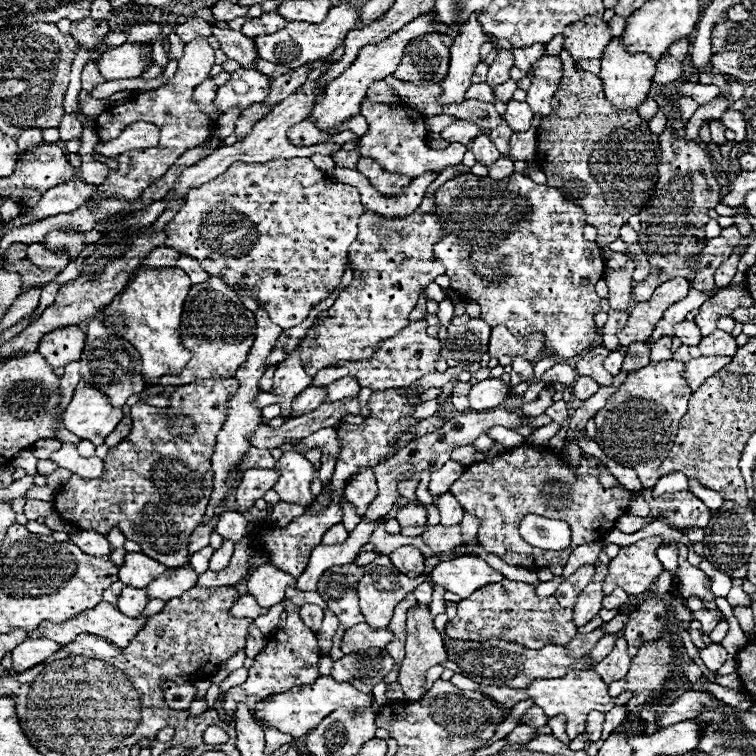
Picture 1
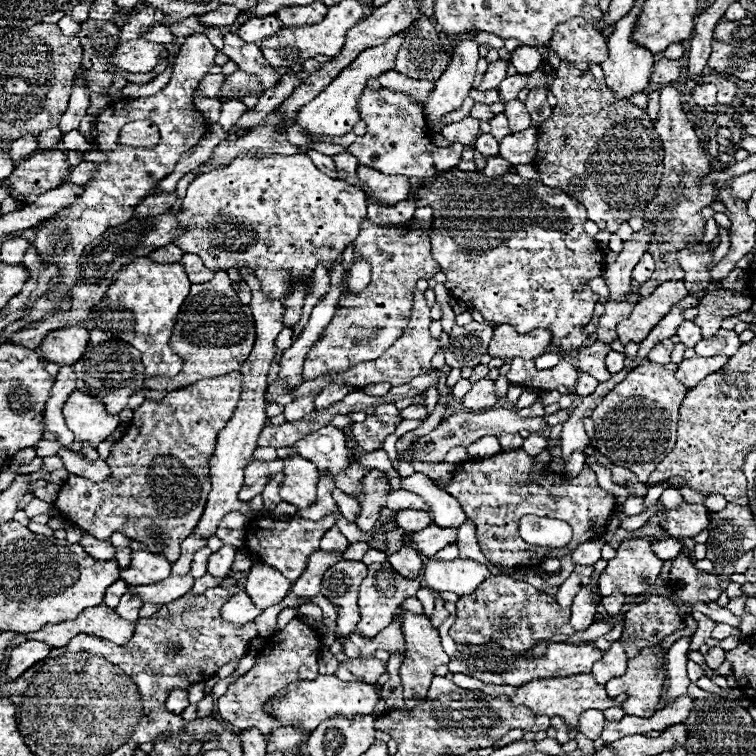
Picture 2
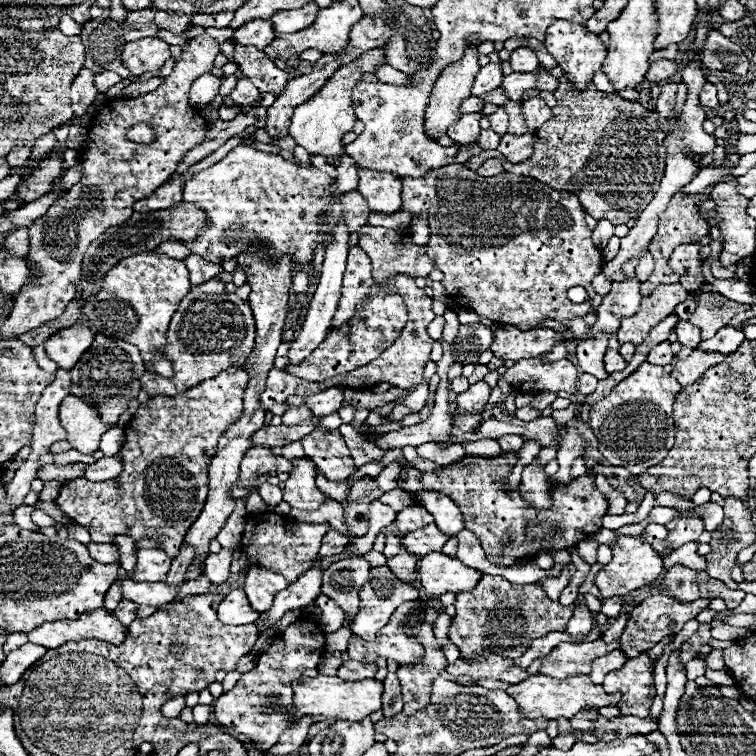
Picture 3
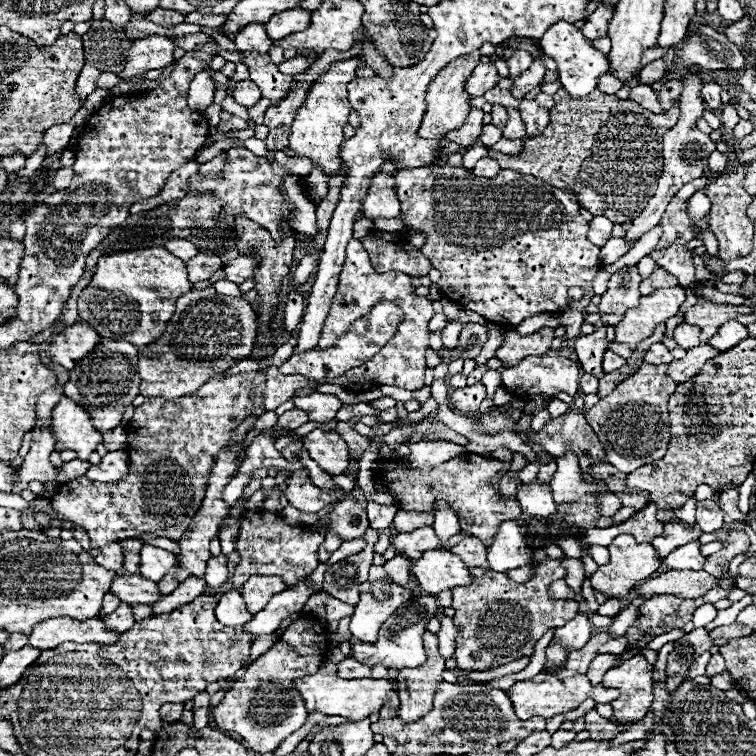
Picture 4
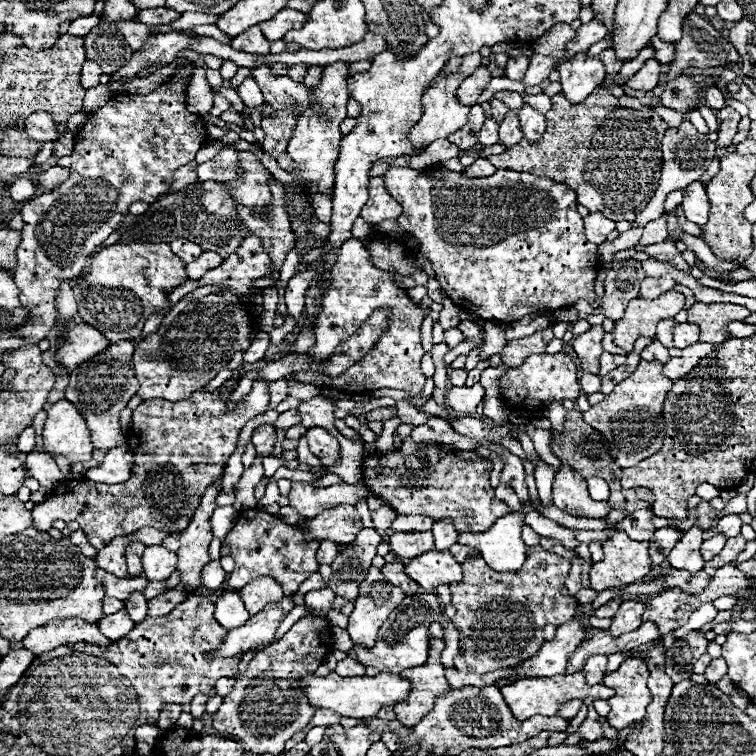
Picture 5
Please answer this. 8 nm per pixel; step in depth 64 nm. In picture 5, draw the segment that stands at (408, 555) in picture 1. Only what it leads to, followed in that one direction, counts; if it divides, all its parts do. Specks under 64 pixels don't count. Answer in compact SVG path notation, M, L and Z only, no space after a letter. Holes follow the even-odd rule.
M394 560L394 562L386 564L382 568L382 574L388 578L388 582L392 582L398 588L402 588L404 594L408 594L408 596L418 594L418 590L420 590L420 586L404 572L404 564L400 560Z

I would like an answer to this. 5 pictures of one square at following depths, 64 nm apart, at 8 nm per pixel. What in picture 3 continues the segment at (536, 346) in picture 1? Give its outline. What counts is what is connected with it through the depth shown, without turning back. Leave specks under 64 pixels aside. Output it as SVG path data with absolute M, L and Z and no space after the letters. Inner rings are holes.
M498 326L494 332L494 342L490 350L496 358L502 360L522 360L528 356L542 356L550 352L556 344L556 332L552 328L536 328L536 330L518 330L512 326Z

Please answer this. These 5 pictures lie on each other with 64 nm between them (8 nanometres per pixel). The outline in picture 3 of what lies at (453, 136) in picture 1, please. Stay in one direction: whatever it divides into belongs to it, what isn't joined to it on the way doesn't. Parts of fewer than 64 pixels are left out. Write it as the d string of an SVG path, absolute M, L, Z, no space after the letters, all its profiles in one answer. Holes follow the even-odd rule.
M472 112L472 114L464 114L456 124L452 124L452 128L448 128L446 136L452 138L456 144L460 146L468 146L474 144L480 136L480 114Z

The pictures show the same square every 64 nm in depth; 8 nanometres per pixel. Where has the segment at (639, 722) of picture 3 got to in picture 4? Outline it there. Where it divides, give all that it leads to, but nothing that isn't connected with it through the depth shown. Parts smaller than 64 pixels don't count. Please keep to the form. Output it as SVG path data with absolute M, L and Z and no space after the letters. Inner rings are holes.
M590 710L590 712L584 716L584 720L586 720L586 730L590 732L592 740L612 740L612 738L616 738L620 732L624 732L630 724L634 724L634 722L616 724L616 722L608 720L608 718L602 718L596 710Z

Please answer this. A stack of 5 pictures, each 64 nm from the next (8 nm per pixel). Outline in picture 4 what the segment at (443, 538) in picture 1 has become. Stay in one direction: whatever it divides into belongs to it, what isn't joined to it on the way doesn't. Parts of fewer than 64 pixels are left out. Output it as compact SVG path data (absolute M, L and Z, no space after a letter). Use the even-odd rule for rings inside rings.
M432 526L418 528L416 532L402 532L402 534L394 536L392 542L394 542L398 554L410 556L412 560L418 560L426 550L442 548L440 540L436 538L436 532L434 532Z

